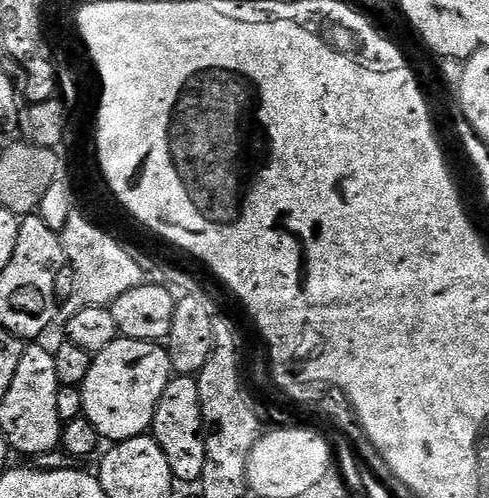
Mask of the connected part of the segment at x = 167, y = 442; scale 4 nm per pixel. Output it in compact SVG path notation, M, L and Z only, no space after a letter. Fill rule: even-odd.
M174 375L170 378L163 390L163 398L153 415L151 434L157 439L159 446L163 446L163 454L167 454L167 463L171 466L174 480L200 481L203 462L207 462L205 449L207 429L201 413L199 386L194 377Z

